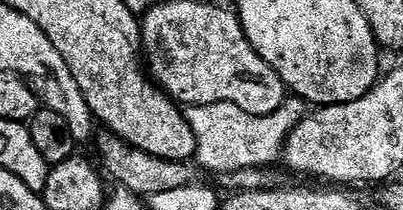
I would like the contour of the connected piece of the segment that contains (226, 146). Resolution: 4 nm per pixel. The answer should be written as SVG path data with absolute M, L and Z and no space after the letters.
M295 95L289 96L284 105L270 115L250 115L250 111L242 111L242 107L234 107L234 103L210 103L185 108L185 117L195 135L194 159L197 166L219 175L230 175L239 169L273 166L273 162L278 161L284 152L284 142L305 115L306 102Z

